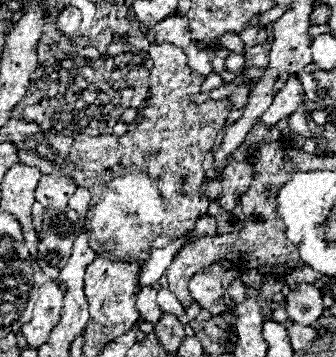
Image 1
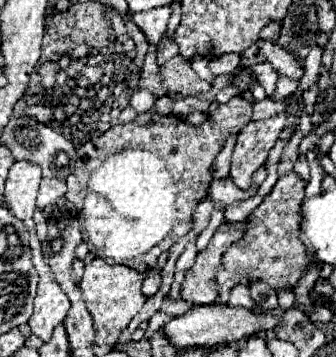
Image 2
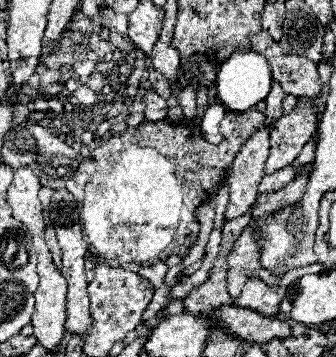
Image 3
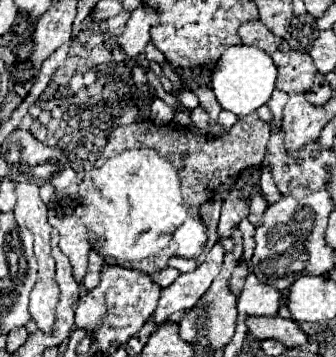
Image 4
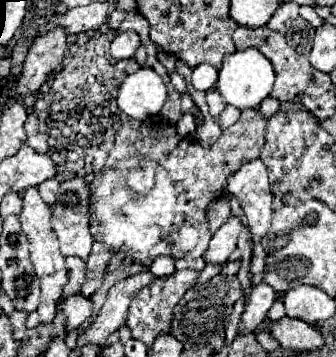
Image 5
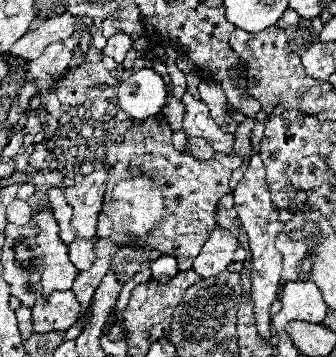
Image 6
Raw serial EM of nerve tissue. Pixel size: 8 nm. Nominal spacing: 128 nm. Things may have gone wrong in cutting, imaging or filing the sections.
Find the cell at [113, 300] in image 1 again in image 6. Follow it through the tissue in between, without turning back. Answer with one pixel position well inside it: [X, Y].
[60, 314]

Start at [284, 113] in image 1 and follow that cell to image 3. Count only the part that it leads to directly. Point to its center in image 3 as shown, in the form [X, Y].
[247, 173]

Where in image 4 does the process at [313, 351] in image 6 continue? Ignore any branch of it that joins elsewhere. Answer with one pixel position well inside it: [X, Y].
[261, 329]

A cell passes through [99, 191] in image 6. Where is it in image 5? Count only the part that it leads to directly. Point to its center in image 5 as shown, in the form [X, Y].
[70, 215]

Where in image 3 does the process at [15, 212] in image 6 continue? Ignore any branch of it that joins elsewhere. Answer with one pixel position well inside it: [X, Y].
[3, 178]

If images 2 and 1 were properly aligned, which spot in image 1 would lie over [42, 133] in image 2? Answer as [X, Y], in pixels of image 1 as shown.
[45, 141]

